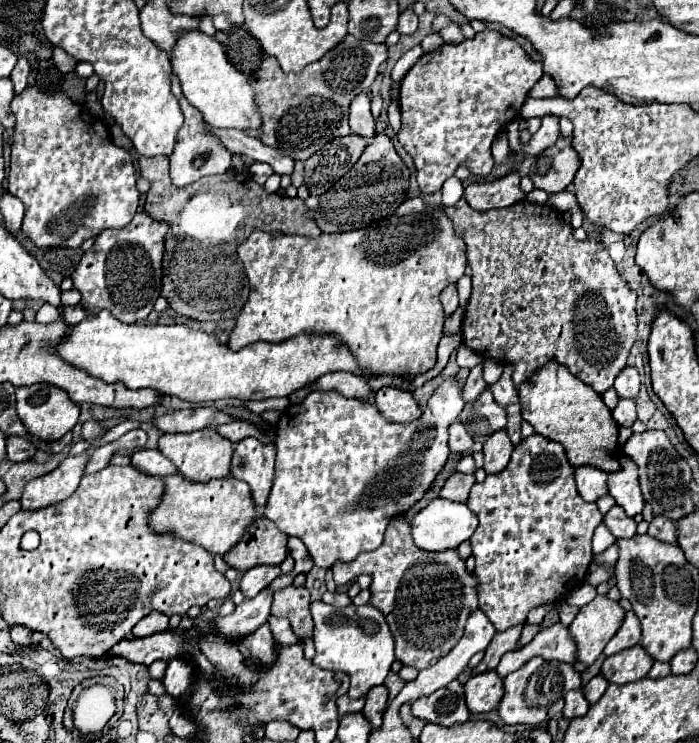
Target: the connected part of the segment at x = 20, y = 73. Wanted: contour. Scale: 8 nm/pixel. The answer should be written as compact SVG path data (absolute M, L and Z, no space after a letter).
M20 58L20 60L18 60L18 64L14 66L12 74L10 74L10 80L14 82L14 90L16 90L16 94L20 94L20 92L26 88L26 78L28 78L28 72L30 72L28 60L26 60L26 58Z

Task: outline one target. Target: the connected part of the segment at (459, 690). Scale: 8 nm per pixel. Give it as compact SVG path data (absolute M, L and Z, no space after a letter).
M458 680L450 682L448 686L432 692L430 696L422 696L412 702L412 714L432 724L452 726L466 722L470 712L464 702L464 688Z

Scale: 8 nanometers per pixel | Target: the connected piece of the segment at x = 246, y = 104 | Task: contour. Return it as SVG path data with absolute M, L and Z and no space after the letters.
M186 30L172 48L172 72L178 76L184 98L196 106L204 120L216 128L258 128L260 114L254 108L254 90L248 78L226 58L224 48L200 30Z

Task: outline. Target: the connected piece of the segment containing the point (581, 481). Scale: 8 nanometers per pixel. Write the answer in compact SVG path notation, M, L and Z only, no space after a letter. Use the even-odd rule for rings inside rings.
M578 466L574 476L576 476L578 492L586 502L596 502L600 496L608 494L606 488L608 472L596 470L596 466Z

